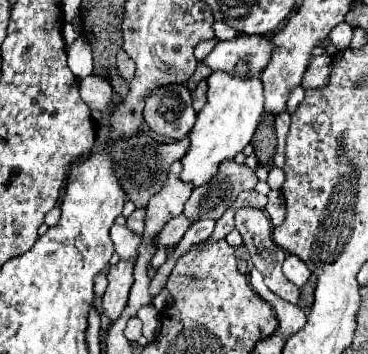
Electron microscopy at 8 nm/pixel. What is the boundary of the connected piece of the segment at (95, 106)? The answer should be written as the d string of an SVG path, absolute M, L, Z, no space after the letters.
M90 75L86 79L80 81L80 95L82 95L82 101L92 109L92 111L98 111L102 115L112 115L114 113L114 91L112 91L112 85L98 77L98 75Z

